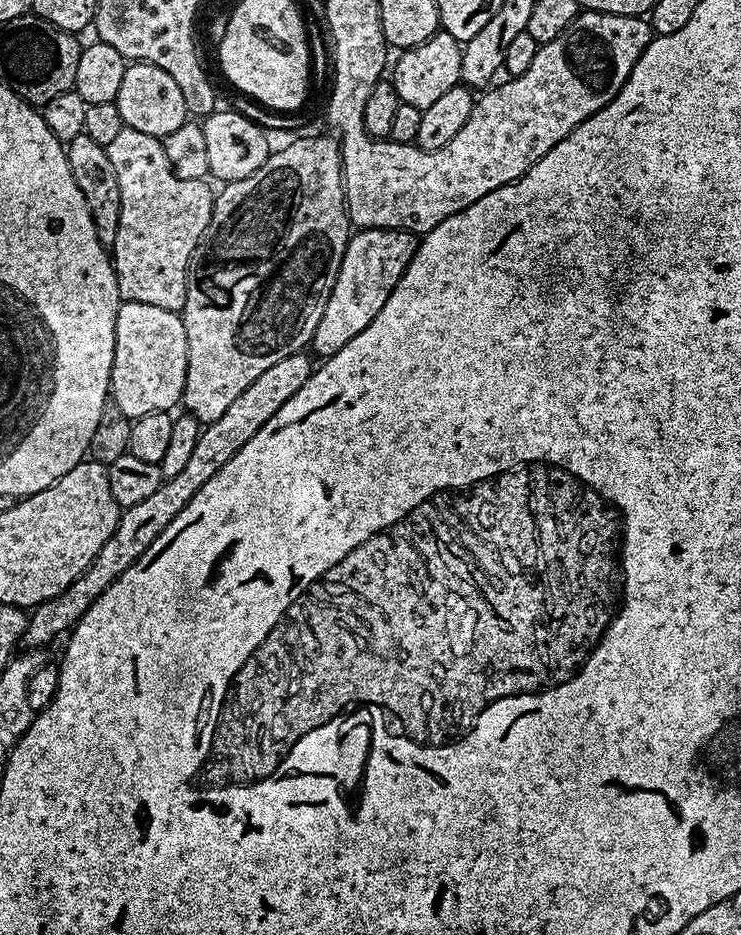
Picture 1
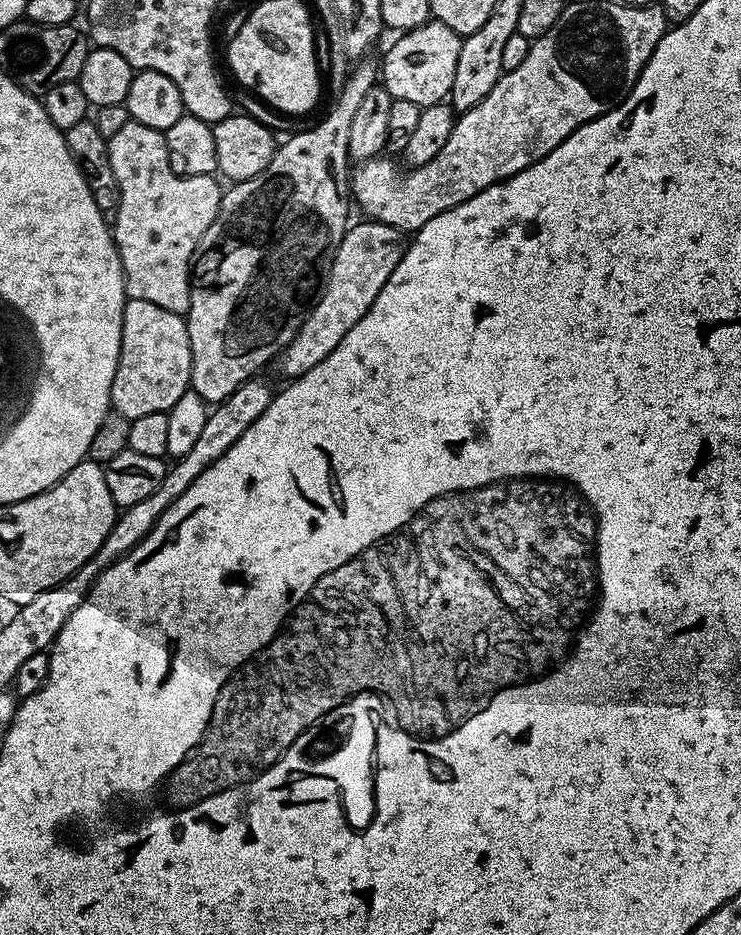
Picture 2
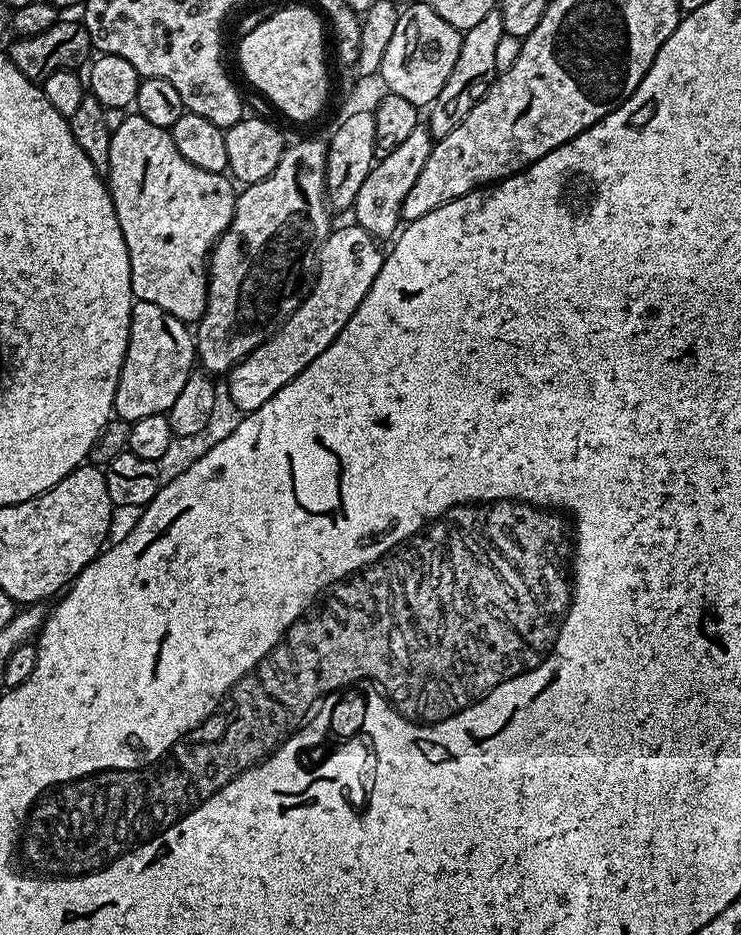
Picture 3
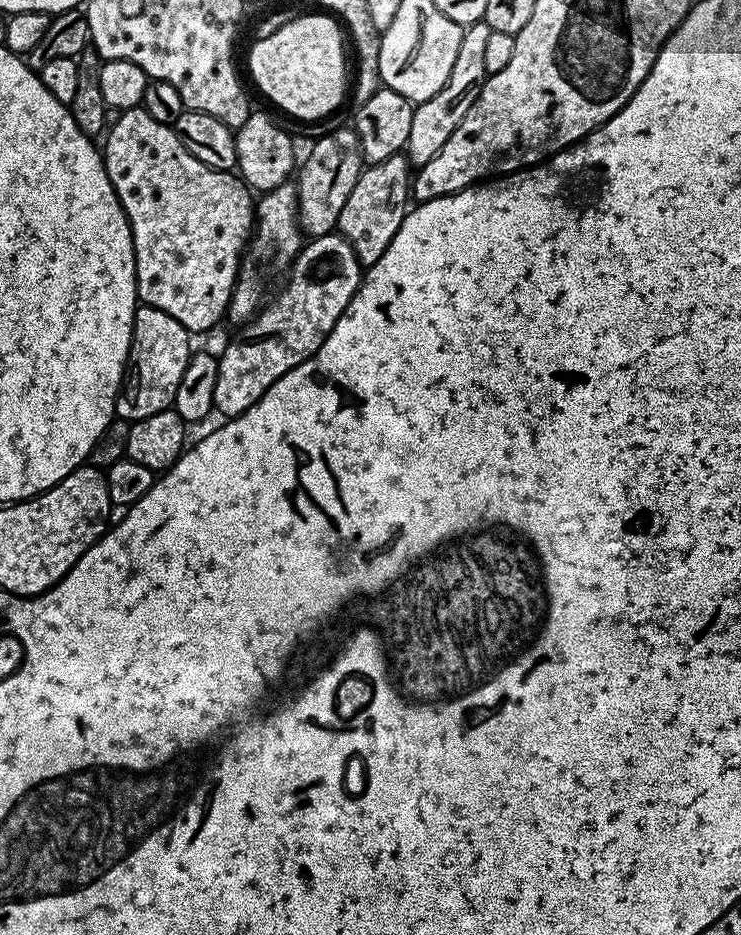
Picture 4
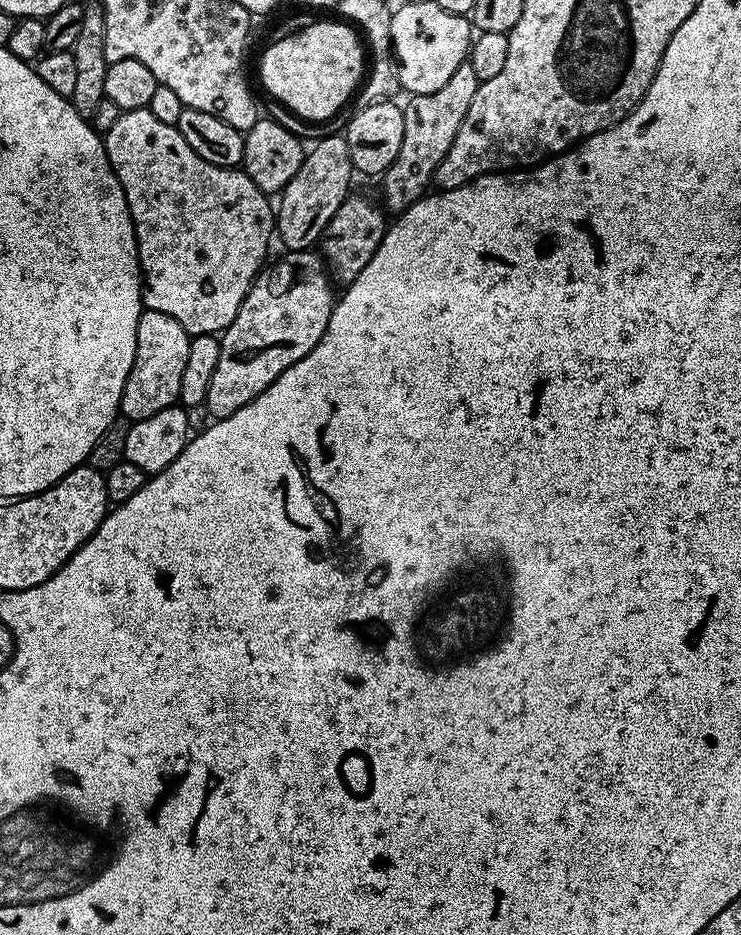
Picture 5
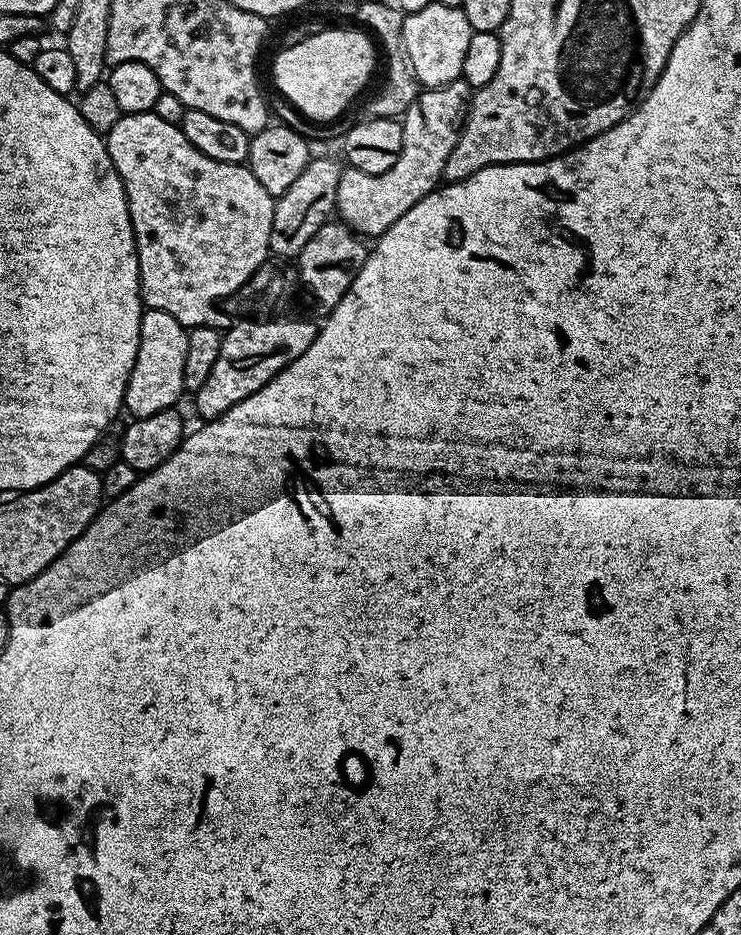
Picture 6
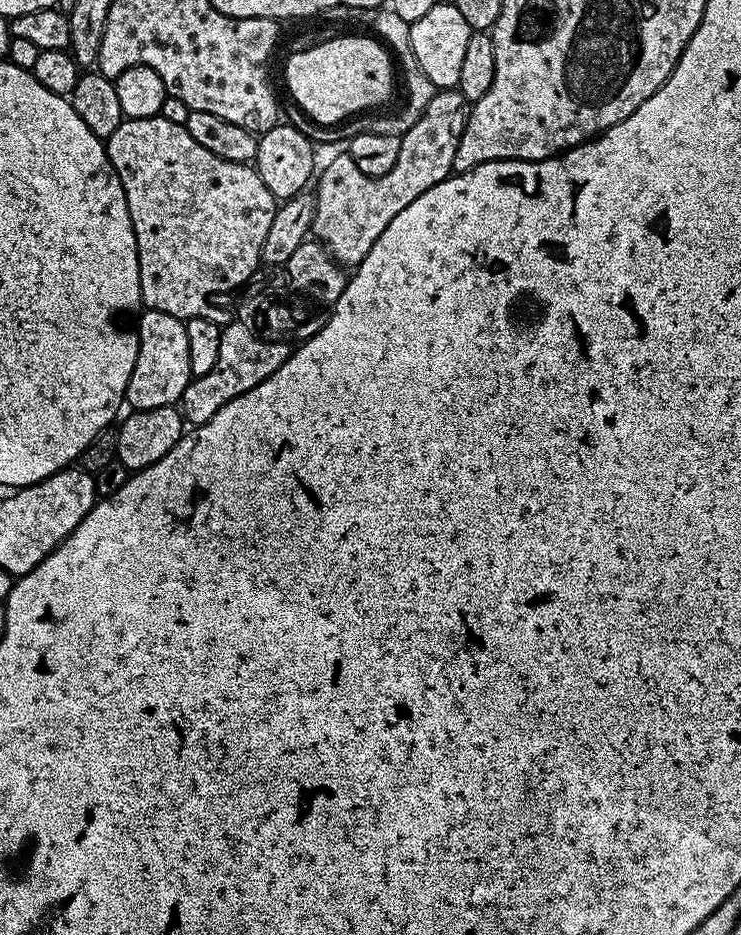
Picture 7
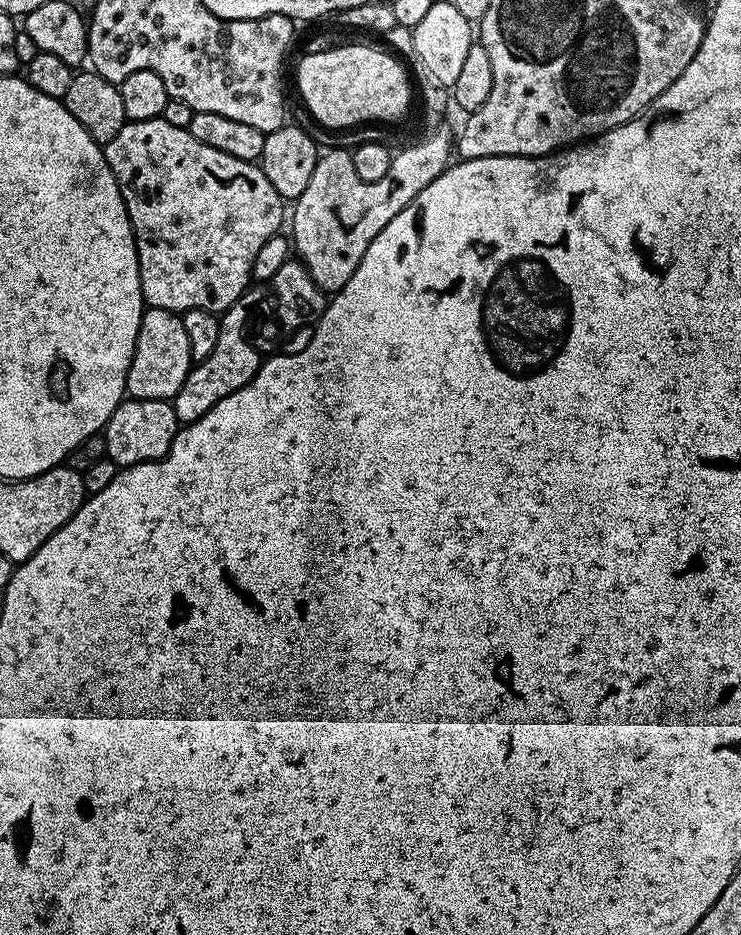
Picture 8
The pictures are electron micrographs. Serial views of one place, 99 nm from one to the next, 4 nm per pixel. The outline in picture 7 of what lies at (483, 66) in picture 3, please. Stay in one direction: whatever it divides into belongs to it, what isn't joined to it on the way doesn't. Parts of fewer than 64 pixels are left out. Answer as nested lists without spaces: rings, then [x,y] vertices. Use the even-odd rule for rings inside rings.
[[[459,90],[437,91],[435,98],[426,106],[426,110],[410,126],[405,136],[400,137],[398,162],[386,174],[367,176],[354,166],[347,154],[336,156],[319,173],[314,184],[316,209],[312,219],[311,235],[319,240],[341,265],[355,266],[361,264],[370,254],[374,242],[430,186],[447,180],[453,175],[454,154],[458,142],[464,133],[464,123],[468,121],[470,108]]]

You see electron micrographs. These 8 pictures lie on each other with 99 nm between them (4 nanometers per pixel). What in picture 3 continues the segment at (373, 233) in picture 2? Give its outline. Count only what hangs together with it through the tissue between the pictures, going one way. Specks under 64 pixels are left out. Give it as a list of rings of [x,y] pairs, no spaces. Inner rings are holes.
[[[348,222],[345,228],[333,227],[320,248],[318,267],[308,296],[306,292],[292,317],[269,340],[259,344],[245,360],[239,360],[227,373],[228,396],[237,413],[247,414],[270,402],[282,386],[302,374],[302,370],[306,370],[306,366],[310,366],[310,362],[314,362],[314,358],[329,348],[334,338],[338,338],[342,326],[350,322],[354,310],[358,310],[362,298],[366,298],[370,286],[374,286],[378,270],[382,270],[385,253],[382,248],[380,252],[379,247],[381,245],[376,237],[354,222]]]

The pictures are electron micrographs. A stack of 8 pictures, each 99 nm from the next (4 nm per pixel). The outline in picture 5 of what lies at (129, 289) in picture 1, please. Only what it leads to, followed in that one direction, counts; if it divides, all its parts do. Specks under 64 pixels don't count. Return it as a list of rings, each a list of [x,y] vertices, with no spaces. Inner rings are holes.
[[[148,107],[135,108],[129,112],[121,111],[114,126],[111,126],[108,132],[103,133],[102,139],[110,166],[126,194],[128,209],[136,227],[136,245],[140,255],[142,273],[143,307],[149,312],[170,314],[170,318],[174,318],[174,322],[178,322],[187,330],[189,337],[223,333],[224,329],[230,326],[230,322],[234,322],[246,294],[265,267],[264,259],[268,256],[268,243],[274,240],[274,208],[273,205],[268,205],[269,197],[262,190],[258,190],[258,186],[254,186],[251,178],[240,168],[214,166],[210,162],[206,162],[206,158],[198,158],[198,154],[194,154],[194,150],[190,150],[190,142],[186,142],[186,138],[182,138],[176,125],[158,122],[158,118],[154,118],[154,114]]]

